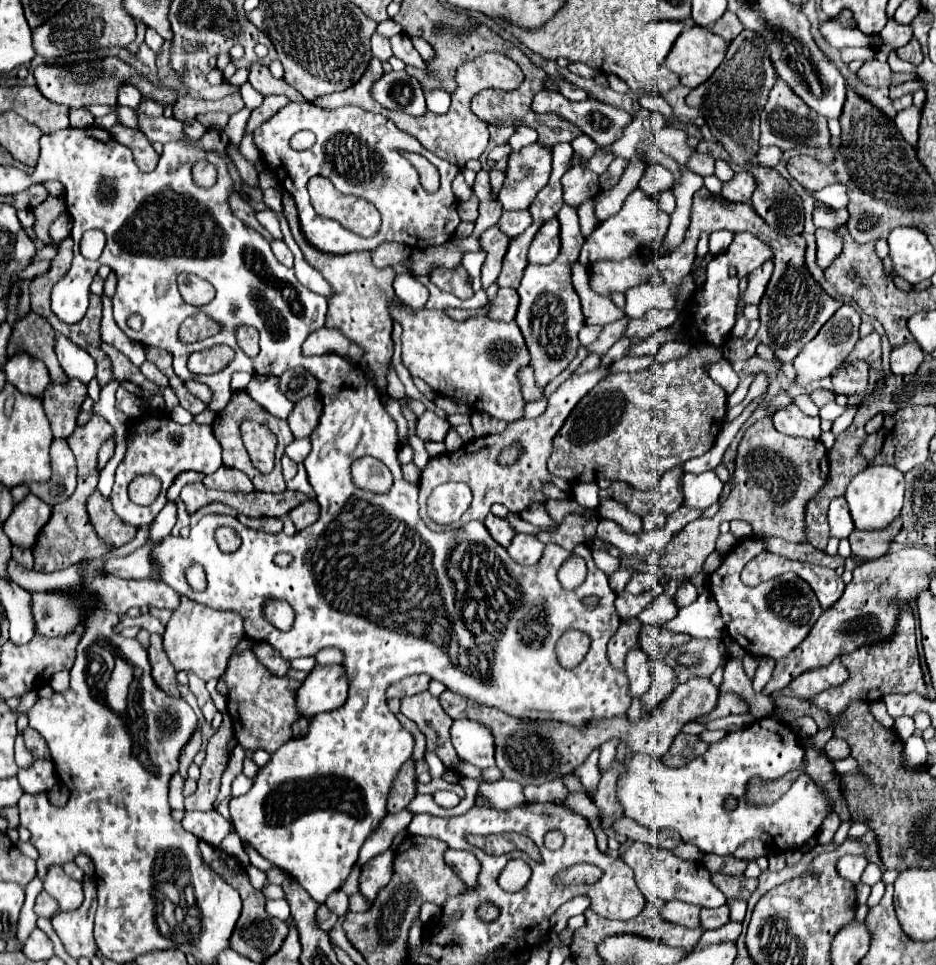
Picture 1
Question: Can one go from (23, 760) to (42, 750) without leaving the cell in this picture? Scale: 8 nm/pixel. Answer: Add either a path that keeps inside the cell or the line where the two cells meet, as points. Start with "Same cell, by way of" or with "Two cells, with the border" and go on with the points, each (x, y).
Two cells, with the border (22, 734), (22, 737), (24, 738), (24, 743), (26, 744), (26, 747), (30, 750), (30, 753), (33, 755), (33, 758)

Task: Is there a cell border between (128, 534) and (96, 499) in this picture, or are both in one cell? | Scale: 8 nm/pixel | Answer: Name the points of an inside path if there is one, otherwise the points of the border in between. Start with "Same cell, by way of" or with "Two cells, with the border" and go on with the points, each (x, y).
Same cell, by way of (108, 527)

